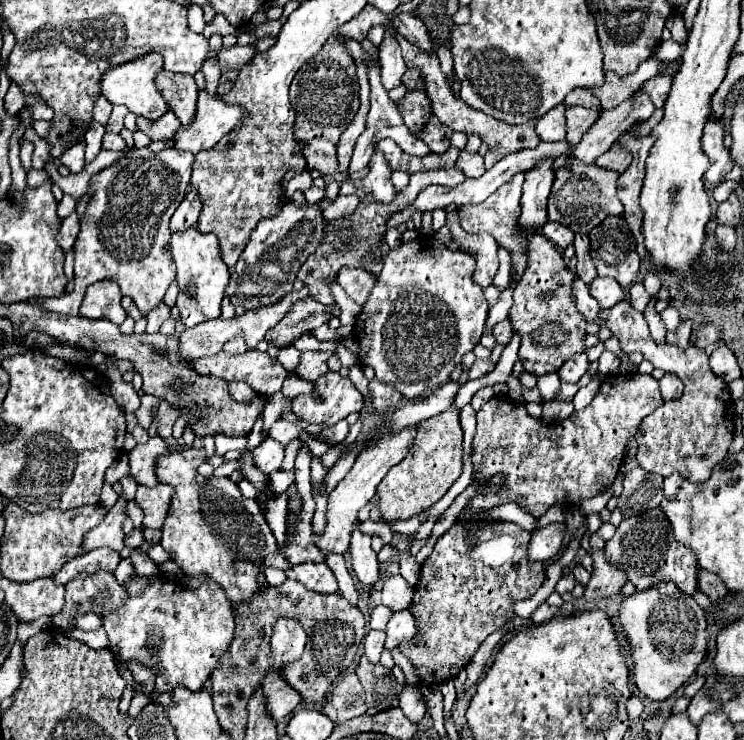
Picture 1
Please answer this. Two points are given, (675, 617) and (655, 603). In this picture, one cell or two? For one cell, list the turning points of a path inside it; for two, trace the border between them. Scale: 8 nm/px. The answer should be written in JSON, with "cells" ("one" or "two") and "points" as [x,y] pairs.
{"cells":"one","points":[[675,616]]}

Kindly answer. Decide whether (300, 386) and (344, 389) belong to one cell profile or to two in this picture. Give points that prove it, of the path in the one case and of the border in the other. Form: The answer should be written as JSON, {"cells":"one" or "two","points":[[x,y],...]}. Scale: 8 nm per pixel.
{"cells":"two","points":[[293,402],[293,399],[296,399],[298,396],[301,395],[315,396],[314,382]]}

